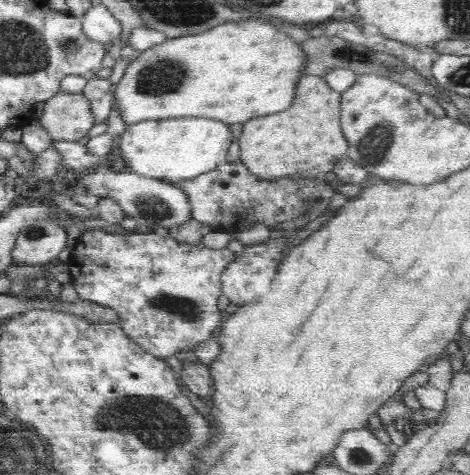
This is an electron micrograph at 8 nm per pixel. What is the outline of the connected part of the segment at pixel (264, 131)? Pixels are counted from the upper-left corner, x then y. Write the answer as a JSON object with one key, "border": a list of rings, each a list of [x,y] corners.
{"border":[[[303,75],[296,86],[296,98],[288,110],[276,114],[265,115],[266,118],[256,118],[243,123],[242,133],[237,139],[242,161],[252,174],[262,180],[274,178],[308,178],[325,182],[325,174],[332,171],[336,162],[347,156],[348,143],[341,129],[341,93],[328,87],[323,76]]]}

